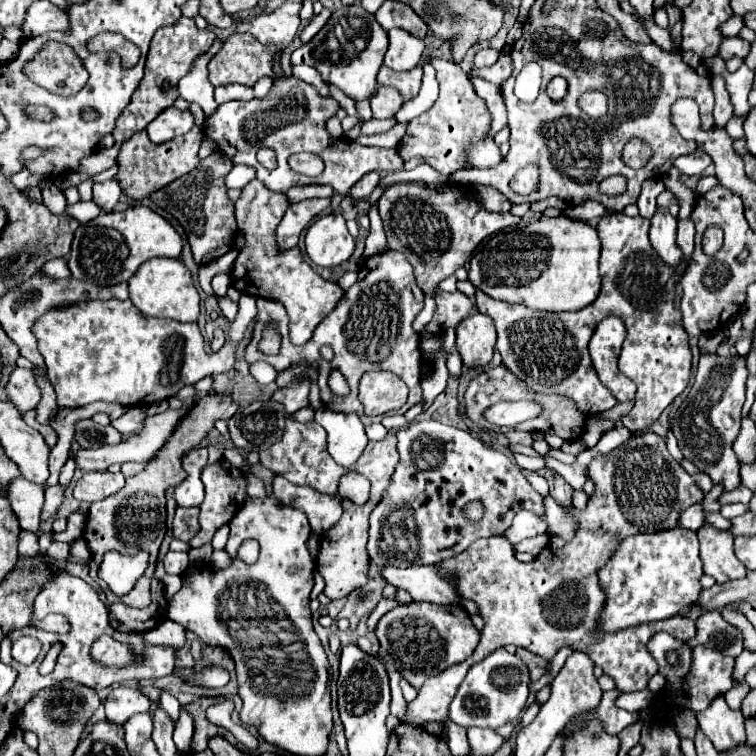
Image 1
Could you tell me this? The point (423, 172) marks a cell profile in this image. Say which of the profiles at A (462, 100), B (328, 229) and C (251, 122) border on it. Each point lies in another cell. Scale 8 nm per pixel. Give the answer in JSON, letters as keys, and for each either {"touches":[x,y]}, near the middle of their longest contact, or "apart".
{"A":{"touches":[435,170]},"B":"apart","C":{"touches":[392,172]}}

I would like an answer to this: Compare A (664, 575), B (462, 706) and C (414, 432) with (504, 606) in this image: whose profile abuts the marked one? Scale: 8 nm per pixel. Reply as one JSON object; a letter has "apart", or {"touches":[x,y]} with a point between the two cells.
{"A":{"touches":[609,558]},"B":{"touches":[466,675]},"C":{"touches":[457,554]}}

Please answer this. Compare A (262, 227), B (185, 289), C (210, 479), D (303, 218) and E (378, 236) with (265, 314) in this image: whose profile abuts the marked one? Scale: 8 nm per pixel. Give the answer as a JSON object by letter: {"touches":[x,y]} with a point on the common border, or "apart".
{"A":{"touches":[287,318]},"B":"apart","C":"apart","D":"apart","E":{"touches":[376,253]}}

